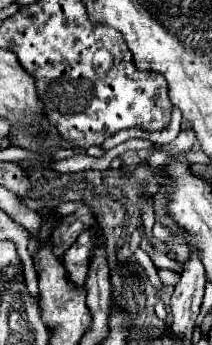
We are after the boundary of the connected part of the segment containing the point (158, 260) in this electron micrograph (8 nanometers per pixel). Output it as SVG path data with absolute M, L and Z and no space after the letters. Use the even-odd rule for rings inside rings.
M145 234L141 240L140 247L150 256L154 265L157 268L169 269L169 270L175 271L179 274L182 272L183 269L182 269L181 264L179 264L177 261L169 258L167 256L167 254L161 253L161 252L157 251L154 247L152 247L148 243L148 240L147 240Z

